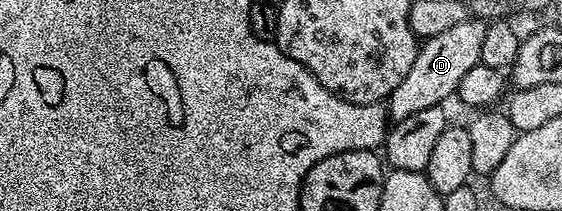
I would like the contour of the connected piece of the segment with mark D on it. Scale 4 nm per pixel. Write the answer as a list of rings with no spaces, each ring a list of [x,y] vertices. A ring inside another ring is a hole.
[[[469,16],[454,28],[445,28],[445,32],[426,39],[413,60],[413,68],[409,68],[409,76],[405,76],[405,80],[401,80],[401,84],[391,93],[390,117],[400,122],[405,120],[405,116],[413,116],[413,112],[425,112],[425,108],[446,103],[446,98],[458,91],[465,72],[480,65],[481,39],[485,37],[486,27],[486,21]]]

